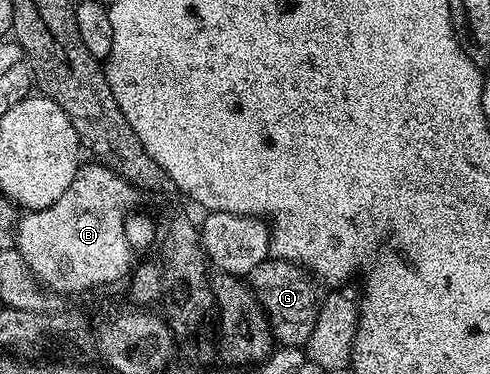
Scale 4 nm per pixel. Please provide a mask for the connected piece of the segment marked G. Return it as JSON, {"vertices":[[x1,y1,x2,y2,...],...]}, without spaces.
{"vertices":[[268,258,262,260,257,266,253,266,249,283,251,292,258,298,260,306,265,310,274,343,289,348,306,345,309,334,313,332,313,322,317,322,319,313,317,296,315,300,316,285,312,277,298,264]]}

